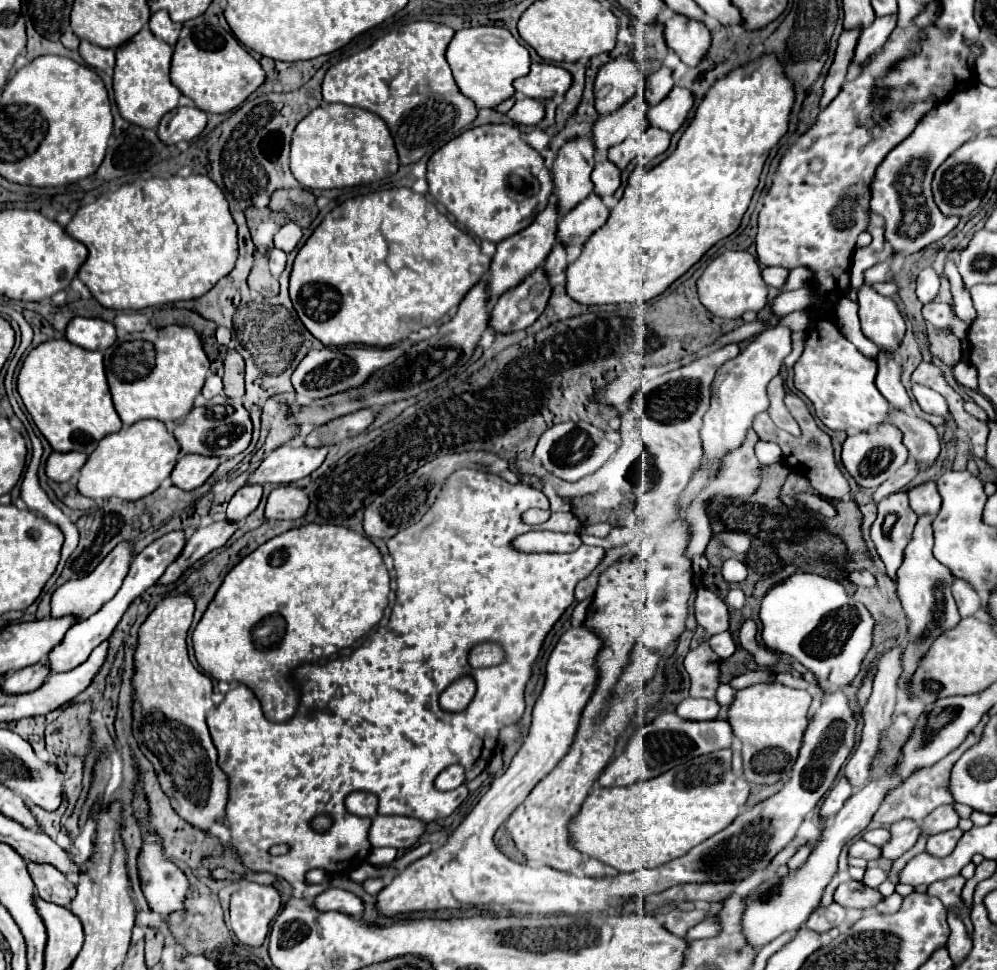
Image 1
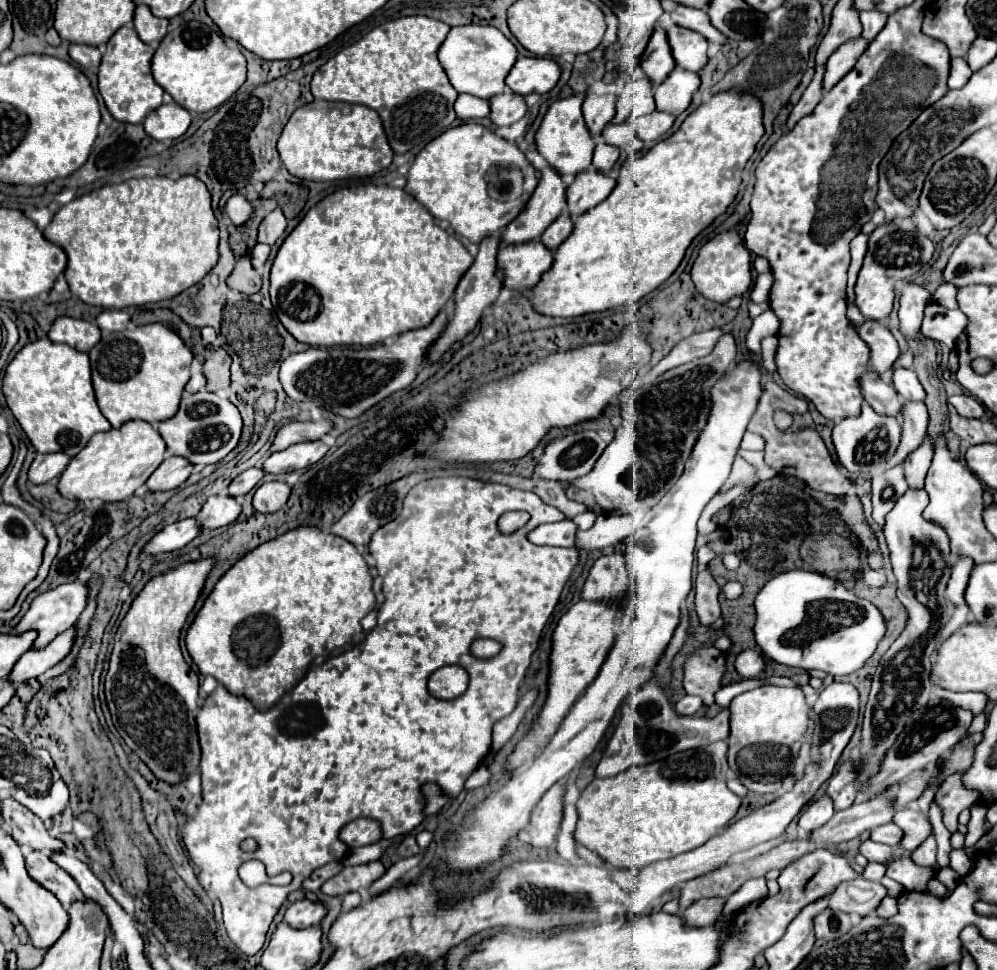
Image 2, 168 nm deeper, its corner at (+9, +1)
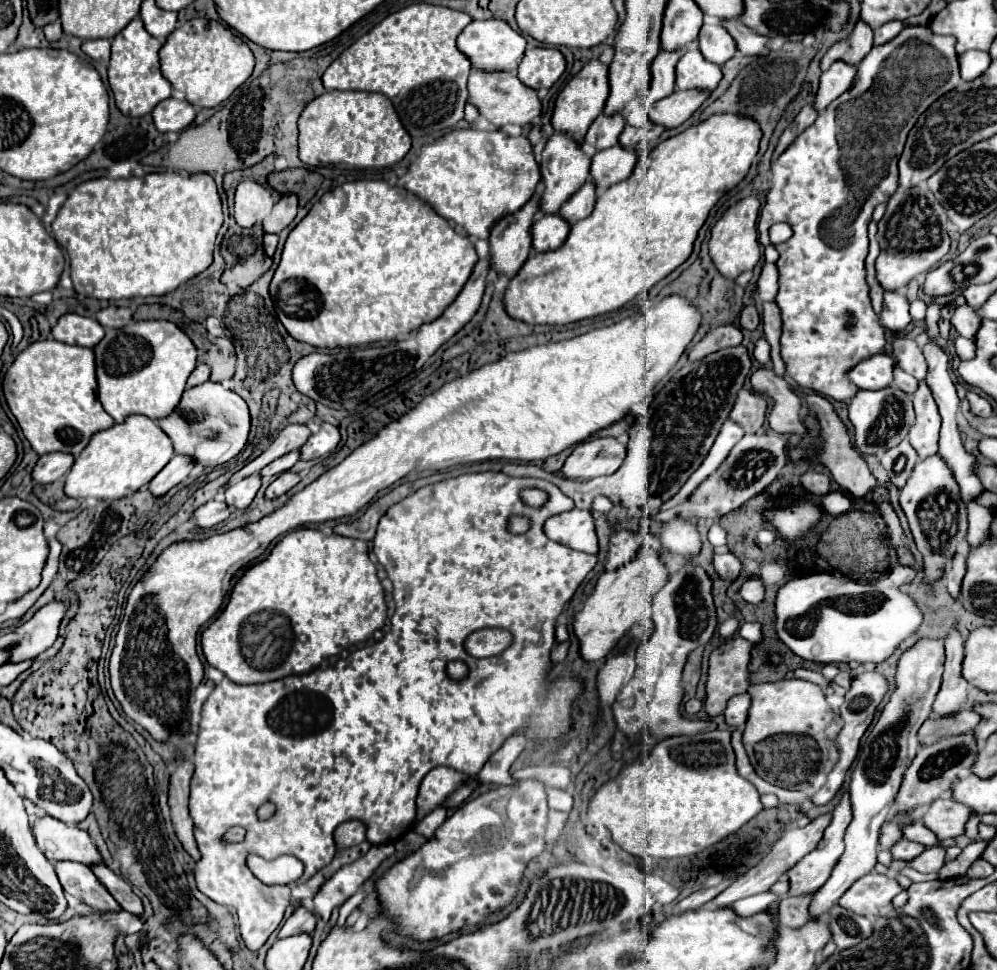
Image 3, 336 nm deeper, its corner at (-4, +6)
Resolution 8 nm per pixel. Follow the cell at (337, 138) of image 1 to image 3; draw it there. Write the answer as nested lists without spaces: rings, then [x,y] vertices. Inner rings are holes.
[[[326,92],[314,98],[298,120],[298,148],[300,160],[306,166],[330,166],[344,164],[348,168],[388,168],[400,162],[410,150],[410,136],[398,120],[392,102],[386,96],[374,92]]]

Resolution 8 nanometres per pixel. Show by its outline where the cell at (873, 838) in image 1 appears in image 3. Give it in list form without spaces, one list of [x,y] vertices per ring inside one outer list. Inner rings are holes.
[[[914,820],[910,824],[906,824],[904,828],[904,838],[906,840],[912,840],[912,842],[918,842],[918,844],[924,844],[924,846],[934,846],[938,844],[938,838],[920,822],[920,820]]]

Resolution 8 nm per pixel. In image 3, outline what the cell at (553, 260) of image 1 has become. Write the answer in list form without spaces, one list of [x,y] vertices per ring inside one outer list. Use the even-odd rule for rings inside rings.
[[[586,182],[586,184],[562,206],[560,216],[572,226],[572,224],[576,224],[578,220],[586,218],[586,216],[592,212],[594,202],[596,202],[594,184],[592,184],[592,182]]]

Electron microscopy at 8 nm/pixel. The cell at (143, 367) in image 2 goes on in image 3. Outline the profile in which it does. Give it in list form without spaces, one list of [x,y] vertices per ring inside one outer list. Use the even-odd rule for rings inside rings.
[[[168,320],[132,322],[118,330],[108,328],[94,352],[98,398],[116,422],[124,422],[132,414],[144,414],[154,420],[170,416],[186,390],[186,380],[194,372],[198,358],[192,340]]]

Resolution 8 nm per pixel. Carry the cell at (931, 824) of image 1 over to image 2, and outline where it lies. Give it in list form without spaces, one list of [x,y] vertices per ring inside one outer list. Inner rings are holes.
[[[961,771],[945,779],[943,787],[937,791],[937,803],[939,807],[943,807],[943,821],[949,833],[957,831],[959,813],[963,809],[969,809],[977,799],[979,799],[977,791],[969,791],[969,787],[965,787]]]

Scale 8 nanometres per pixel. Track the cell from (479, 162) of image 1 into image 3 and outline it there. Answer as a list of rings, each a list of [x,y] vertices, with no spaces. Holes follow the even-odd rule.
[[[484,116],[476,119],[468,128],[455,129],[444,134],[434,144],[426,144],[420,156],[412,162],[408,172],[398,178],[398,186],[414,192],[424,202],[428,202],[442,218],[454,220],[458,226],[464,226],[470,236],[488,238],[492,226],[508,214],[518,212],[536,192],[540,182],[540,168],[534,160],[532,144],[526,133],[519,136],[508,136],[502,130],[486,130]]]

